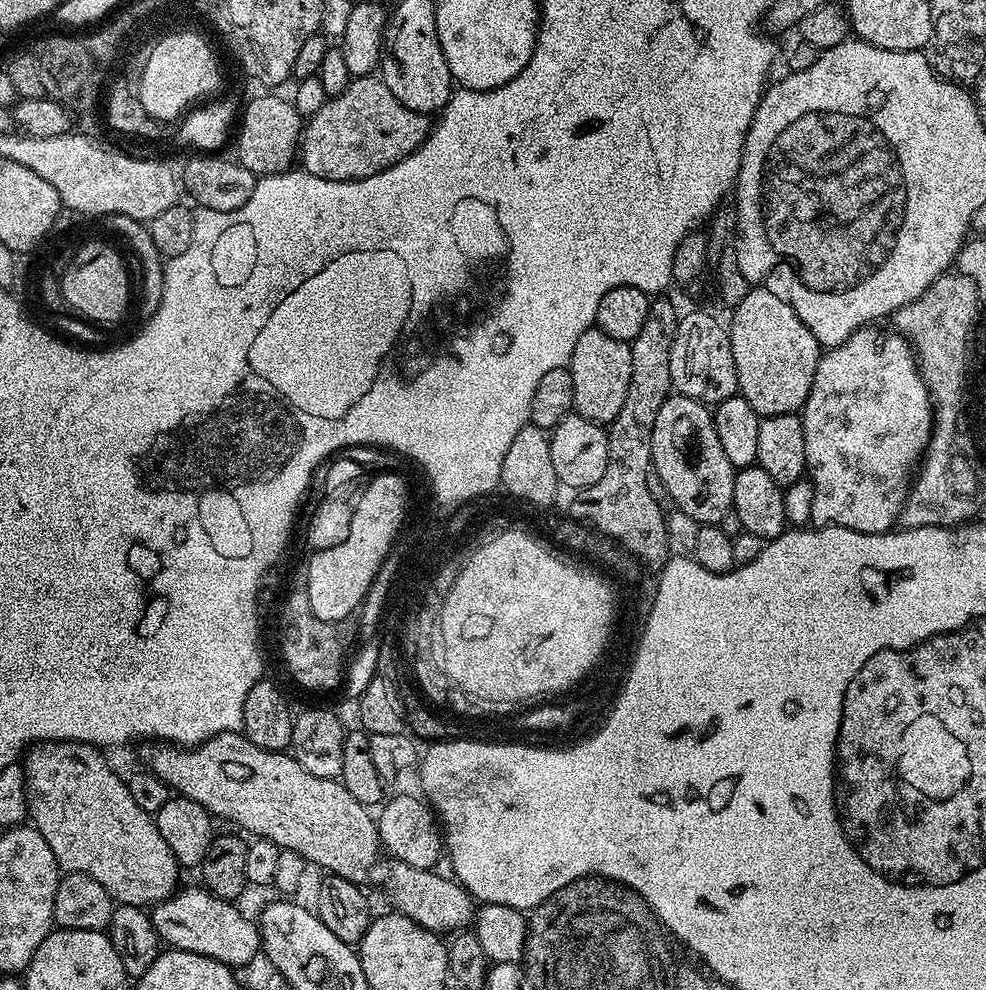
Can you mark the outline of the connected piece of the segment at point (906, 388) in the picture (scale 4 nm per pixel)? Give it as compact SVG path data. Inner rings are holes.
M865 326L859 328L854 334L850 334L850 338L846 338L846 342L842 342L837 348L827 349L820 357L818 370L814 370L814 382L810 386L810 394L802 409L802 419L806 438L806 462L808 463L806 476L809 481L812 479L813 521L811 523L816 526L849 528L866 534L889 531L900 519L900 512L904 509L904 502L908 498L914 473L921 467L934 435L934 397L929 389L928 381L924 379L924 374L920 371L918 357L911 343L895 330L883 332L880 326Z

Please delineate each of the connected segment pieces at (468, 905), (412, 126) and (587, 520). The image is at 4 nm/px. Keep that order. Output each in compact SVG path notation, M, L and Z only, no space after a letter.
M393 863L388 872L384 892L395 911L410 917L418 926L437 934L455 934L473 927L477 905L473 897L455 879L439 876L431 868L415 868L409 864Z
M369 74L366 76L358 76L352 78L344 90L337 96L331 97L322 106L322 110L318 110L318 114L307 117L306 123L302 128L302 139L298 149L298 160L301 164L303 171L314 174L318 178L326 178L327 180L361 180L362 178L370 178L374 174L378 174L382 170L386 170L390 166L394 166L402 158L406 158L411 154L414 149L419 148L423 144L430 131L429 117L423 112L415 112L406 106L402 106L402 102L398 102L398 98L394 98L394 94L388 89L383 79L379 75Z
M656 298L649 303L646 322L642 330L632 341L632 373L630 390L618 418L614 418L608 434L608 461L606 474L594 482L594 486L583 489L580 496L569 506L567 515L571 519L587 524L592 528L599 524L604 531L618 536L628 544L632 551L640 552L651 564L668 563L668 535L666 534L665 509L654 502L650 486L646 486L646 474L653 472L652 439L654 438L654 421L662 402L666 402L673 391L670 378L670 350L674 346L674 334L680 325L680 316L668 300Z

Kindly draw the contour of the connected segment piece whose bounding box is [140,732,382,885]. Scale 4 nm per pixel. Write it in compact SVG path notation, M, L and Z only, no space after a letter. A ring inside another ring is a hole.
M223 732L195 746L148 742L141 748L144 748L140 752L144 759L143 767L162 778L162 782L166 782L173 793L198 802L213 817L220 819L221 816L222 819L245 828L240 829L245 833L253 832L253 837L276 844L280 850L296 852L309 865L317 864L320 868L328 868L324 870L331 875L363 885L380 852L382 853L380 829L373 813L371 816L368 813L371 811L365 805L350 798L339 779L314 778L314 774L310 774L310 770L302 770L300 763L287 751L262 750L240 732Z

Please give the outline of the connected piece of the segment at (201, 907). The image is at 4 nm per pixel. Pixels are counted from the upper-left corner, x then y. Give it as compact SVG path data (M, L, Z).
M203 887L188 888L155 905L150 912L156 934L168 948L181 948L206 958L214 958L233 970L240 970L262 952L262 941L257 921L240 916L235 903L219 900Z

